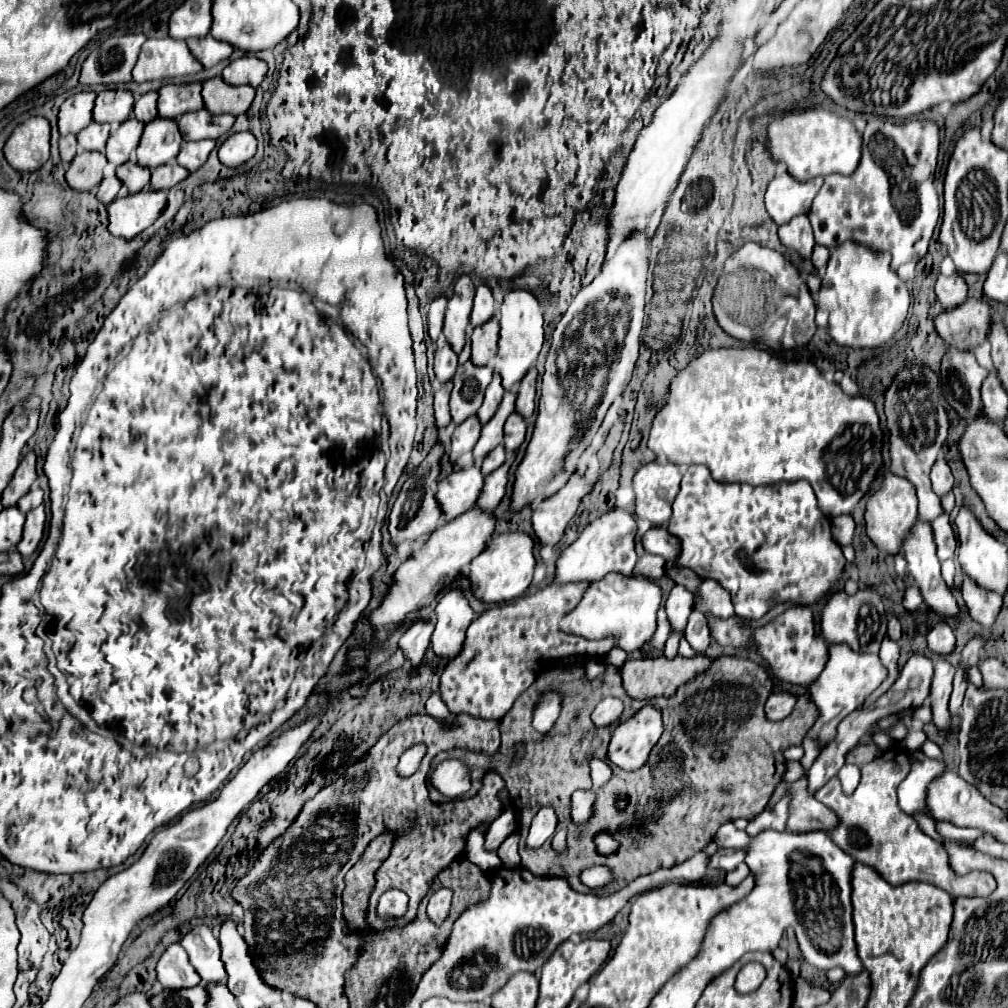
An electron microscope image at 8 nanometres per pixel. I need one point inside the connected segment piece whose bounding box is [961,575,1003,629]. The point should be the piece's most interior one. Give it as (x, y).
(983, 606)

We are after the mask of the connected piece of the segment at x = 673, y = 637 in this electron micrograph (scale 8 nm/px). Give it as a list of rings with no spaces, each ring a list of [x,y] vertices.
[[[673,632],[669,635],[665,643],[665,649],[663,649],[663,655],[665,655],[665,657],[675,657],[675,655],[677,655],[682,636],[683,632]]]

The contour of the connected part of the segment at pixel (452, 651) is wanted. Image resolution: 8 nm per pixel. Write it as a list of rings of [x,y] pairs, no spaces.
[[[453,589],[441,597],[435,607],[435,615],[437,623],[431,635],[431,649],[437,657],[453,659],[465,641],[465,631],[473,621],[473,609],[463,593]]]

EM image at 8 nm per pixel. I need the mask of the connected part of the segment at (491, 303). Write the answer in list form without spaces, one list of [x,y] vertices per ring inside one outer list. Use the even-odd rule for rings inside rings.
[[[479,285],[477,287],[477,295],[475,295],[475,305],[473,305],[473,313],[471,313],[471,325],[483,325],[487,323],[491,317],[497,317],[497,309],[495,309],[495,299],[493,293],[487,285]]]

